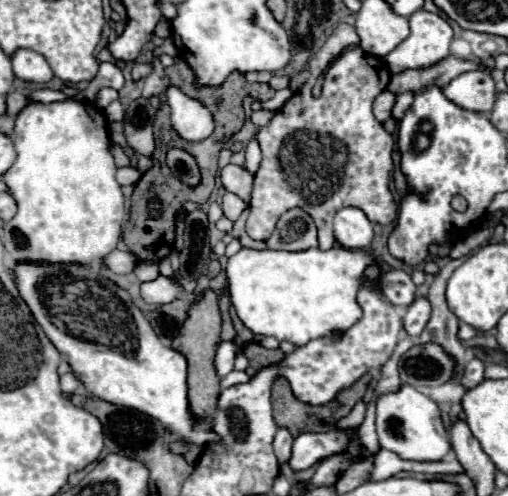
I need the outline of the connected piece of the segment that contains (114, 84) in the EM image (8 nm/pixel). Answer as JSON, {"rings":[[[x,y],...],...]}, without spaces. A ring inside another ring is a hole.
{"rings":[[[102,62],[100,64],[100,72],[98,76],[92,80],[92,86],[96,90],[104,88],[104,86],[110,86],[114,90],[120,90],[124,86],[124,76],[122,76],[122,70],[116,66],[116,64],[110,64],[110,62]]]}

